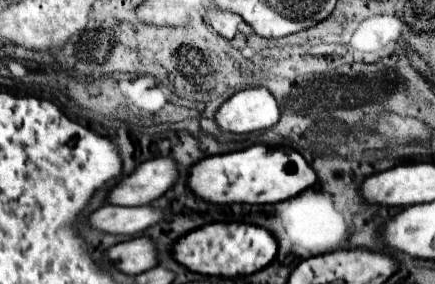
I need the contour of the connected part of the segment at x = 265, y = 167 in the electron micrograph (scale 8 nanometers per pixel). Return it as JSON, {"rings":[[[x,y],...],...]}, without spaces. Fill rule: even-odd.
{"rings":[[[253,145],[243,151],[211,155],[193,163],[189,167],[187,187],[193,195],[201,197],[203,201],[211,201],[215,205],[229,205],[229,203],[263,205],[295,197],[303,189],[311,187],[315,181],[317,181],[315,171],[295,149]]]}

